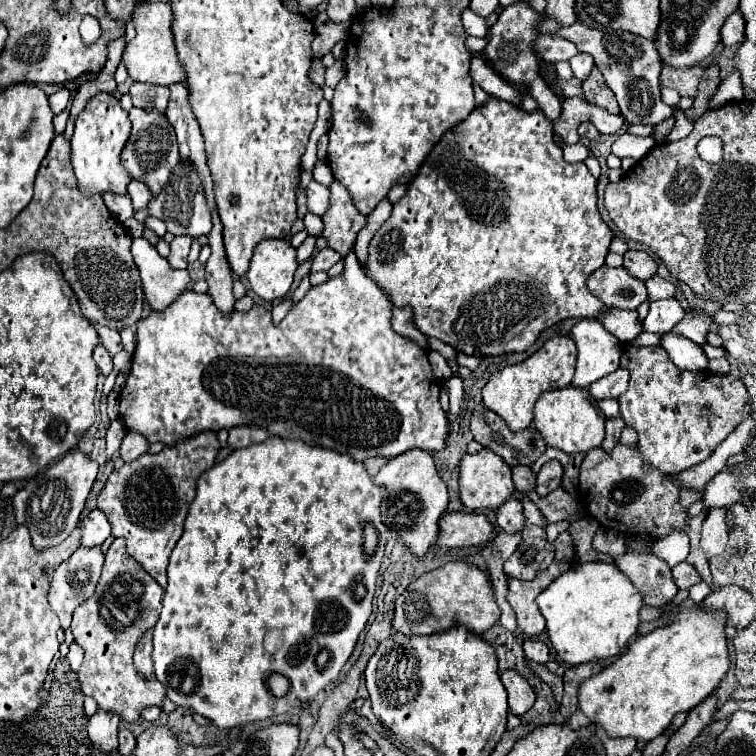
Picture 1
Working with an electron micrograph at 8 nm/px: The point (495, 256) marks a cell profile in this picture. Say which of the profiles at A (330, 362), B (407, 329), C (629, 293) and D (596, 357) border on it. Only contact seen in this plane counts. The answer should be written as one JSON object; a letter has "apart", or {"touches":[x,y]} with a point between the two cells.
{"A":{"touches":[378,285]},"B":{"touches":[412,319]},"C":{"touches":[591,292]},"D":{"touches":[590,319]}}

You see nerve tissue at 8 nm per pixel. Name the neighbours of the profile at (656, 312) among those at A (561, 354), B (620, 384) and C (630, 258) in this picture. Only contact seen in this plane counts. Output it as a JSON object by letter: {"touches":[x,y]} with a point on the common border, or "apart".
{"A":"apart","B":"apart","C":"apart"}

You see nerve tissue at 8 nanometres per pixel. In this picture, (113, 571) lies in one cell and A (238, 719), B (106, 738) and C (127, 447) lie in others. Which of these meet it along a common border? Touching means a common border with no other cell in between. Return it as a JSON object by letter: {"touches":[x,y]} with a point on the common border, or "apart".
{"A":{"touches":[160,609]},"B":{"touches":[111,712]},"C":"apart"}

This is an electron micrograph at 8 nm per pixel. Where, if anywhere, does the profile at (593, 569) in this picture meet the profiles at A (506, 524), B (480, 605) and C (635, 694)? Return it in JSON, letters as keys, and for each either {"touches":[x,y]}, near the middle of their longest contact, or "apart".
{"A":"apart","B":"apart","C":{"touches":[627,644]}}

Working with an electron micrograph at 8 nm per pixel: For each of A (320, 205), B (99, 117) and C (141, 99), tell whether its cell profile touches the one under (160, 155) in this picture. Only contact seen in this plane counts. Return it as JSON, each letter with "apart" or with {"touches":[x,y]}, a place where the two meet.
{"A":"apart","B":{"touches":[124,147]},"C":{"touches":[149,109]}}

